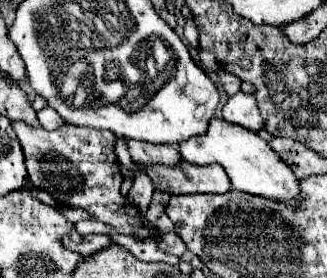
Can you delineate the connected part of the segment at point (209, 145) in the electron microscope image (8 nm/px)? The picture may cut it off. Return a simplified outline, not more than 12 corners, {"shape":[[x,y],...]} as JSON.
{"shape":[[213,118],[179,142],[235,190],[295,202],[299,180],[253,130]]}

